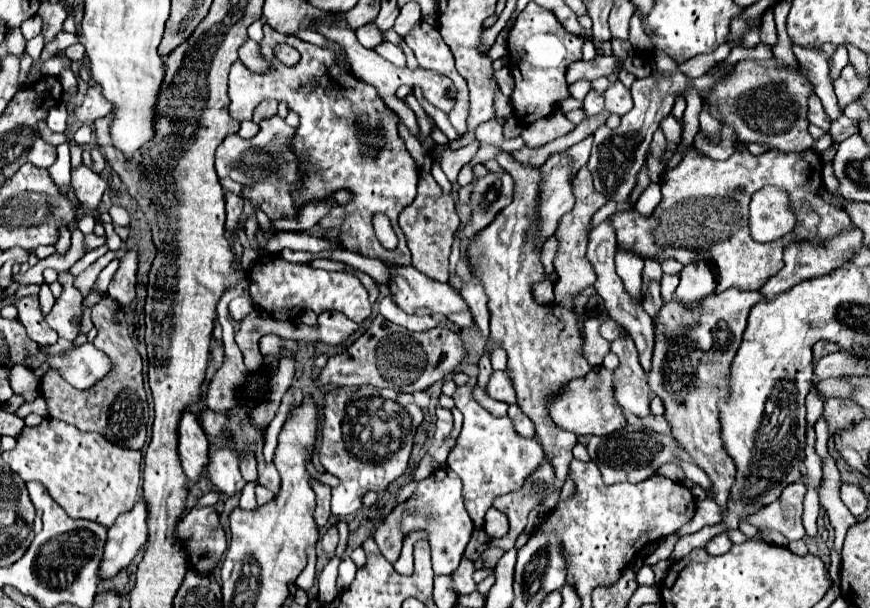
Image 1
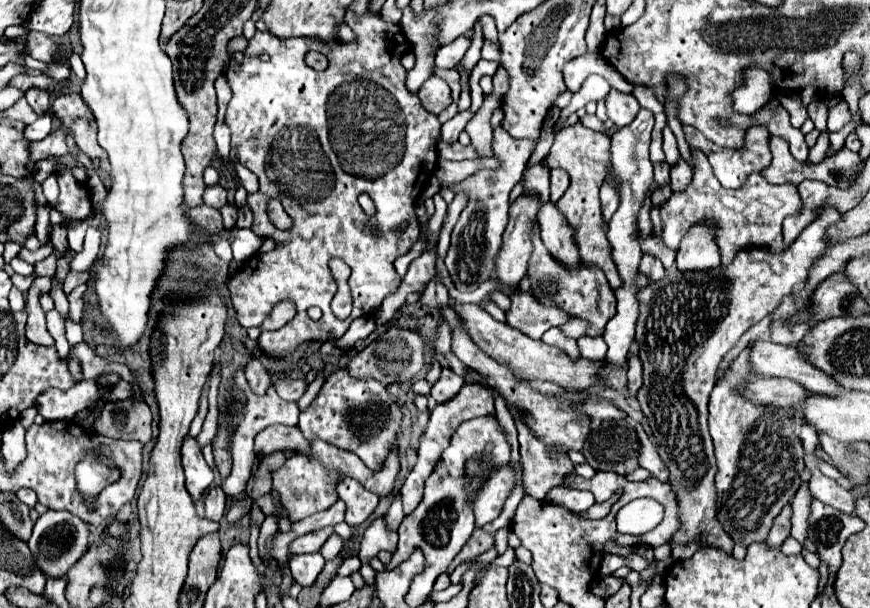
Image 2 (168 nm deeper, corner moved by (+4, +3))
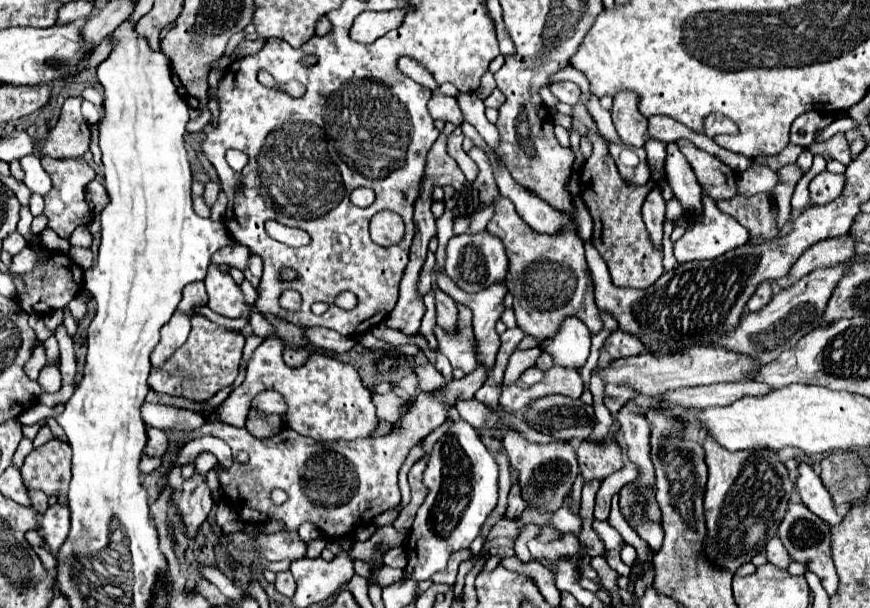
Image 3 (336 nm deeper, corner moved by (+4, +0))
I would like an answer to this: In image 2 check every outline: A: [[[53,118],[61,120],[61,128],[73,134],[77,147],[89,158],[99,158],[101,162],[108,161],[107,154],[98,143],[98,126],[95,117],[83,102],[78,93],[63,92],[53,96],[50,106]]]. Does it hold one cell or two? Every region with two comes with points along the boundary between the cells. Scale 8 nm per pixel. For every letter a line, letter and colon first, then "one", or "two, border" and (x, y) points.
A: one

